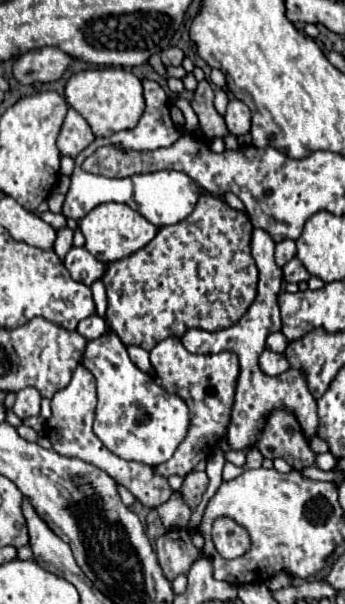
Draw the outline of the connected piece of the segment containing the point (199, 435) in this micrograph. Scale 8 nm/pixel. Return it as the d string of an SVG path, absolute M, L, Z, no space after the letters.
M166 338L152 348L150 362L156 370L156 384L172 394L178 394L190 408L190 430L186 440L168 462L156 466L156 472L166 478L172 474L186 476L200 460L208 460L212 456L212 452L218 448L218 440L226 434L238 378L238 358L232 352L204 356L192 354L182 346L180 338Z

